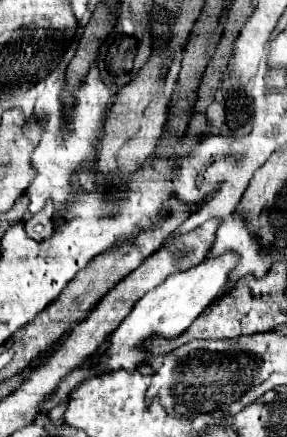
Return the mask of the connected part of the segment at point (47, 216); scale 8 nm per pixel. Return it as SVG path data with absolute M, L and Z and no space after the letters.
M47 201L39 213L31 215L31 219L25 221L25 231L35 241L43 241L53 235L53 203L51 201Z

